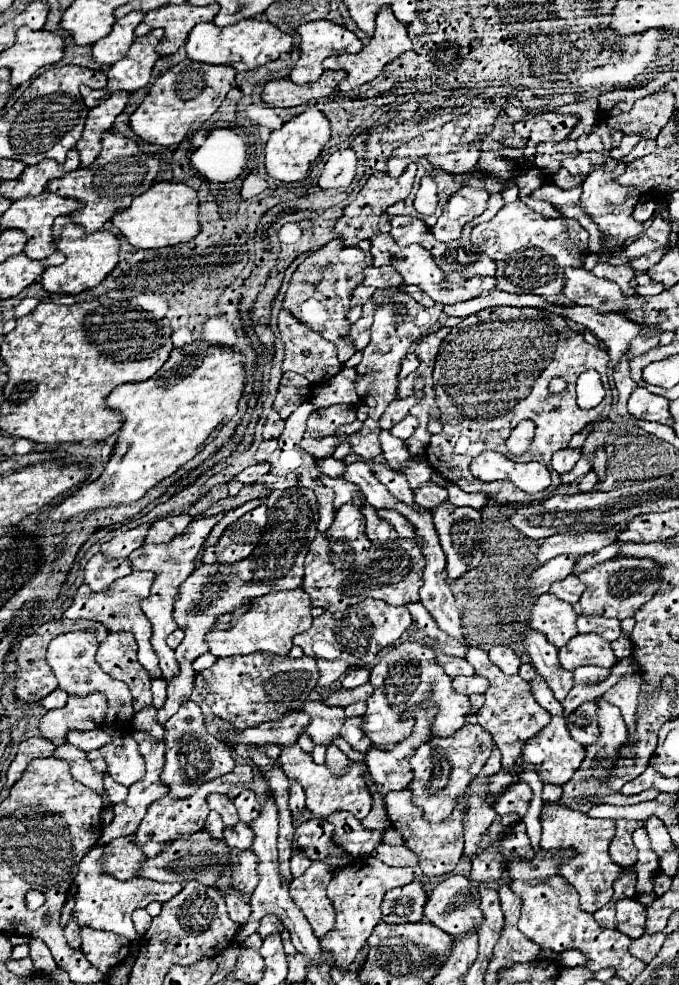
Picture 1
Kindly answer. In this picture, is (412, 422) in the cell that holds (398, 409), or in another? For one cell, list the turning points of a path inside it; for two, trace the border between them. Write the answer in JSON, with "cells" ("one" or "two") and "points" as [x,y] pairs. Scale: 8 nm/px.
{"cells":"two","points":[[389,430],[394,425],[396,425],[396,423],[402,421],[404,417],[407,417],[410,413]]}

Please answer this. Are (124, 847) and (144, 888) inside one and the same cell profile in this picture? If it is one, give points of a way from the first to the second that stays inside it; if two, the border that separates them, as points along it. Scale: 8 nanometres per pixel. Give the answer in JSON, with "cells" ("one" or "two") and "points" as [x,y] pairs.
{"cells":"two","points":[[103,846],[100,865],[104,873],[120,881],[136,878],[138,875]]}

